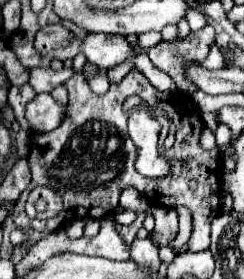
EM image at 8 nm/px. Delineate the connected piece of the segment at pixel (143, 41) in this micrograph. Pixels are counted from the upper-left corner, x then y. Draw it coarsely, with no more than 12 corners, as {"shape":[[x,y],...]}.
{"shape":[[150,31],[138,36],[144,50],[154,47],[161,40],[161,33]]}

